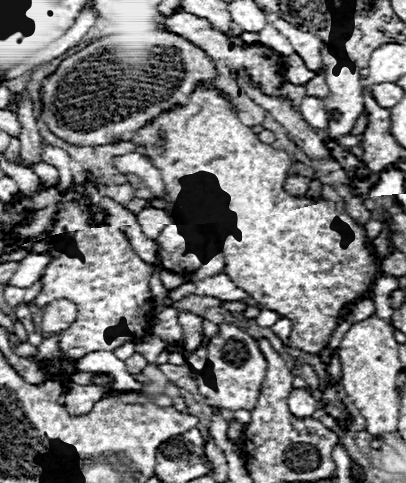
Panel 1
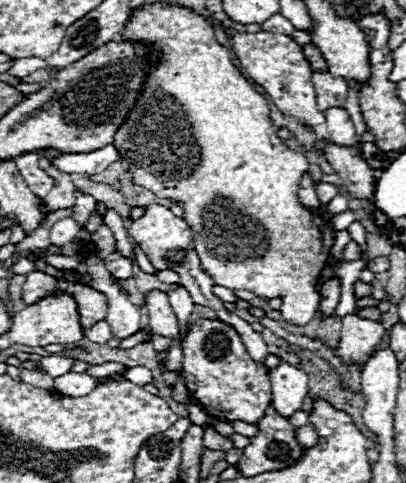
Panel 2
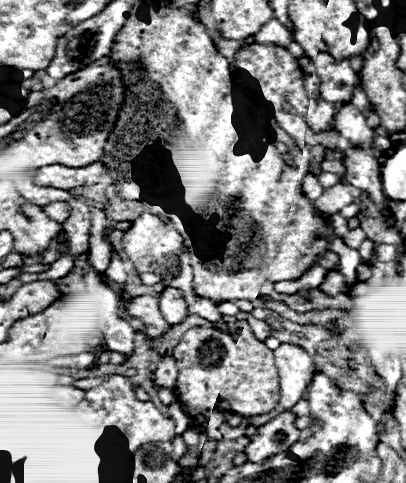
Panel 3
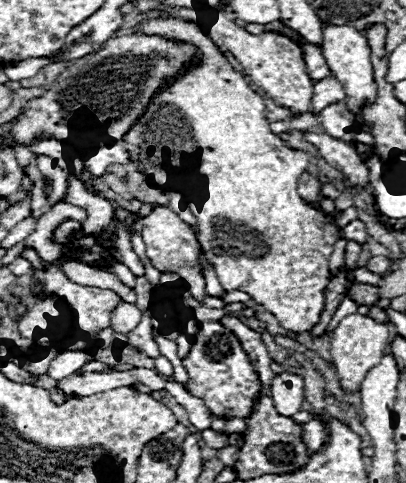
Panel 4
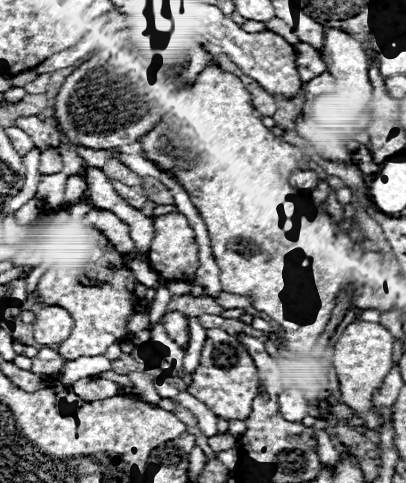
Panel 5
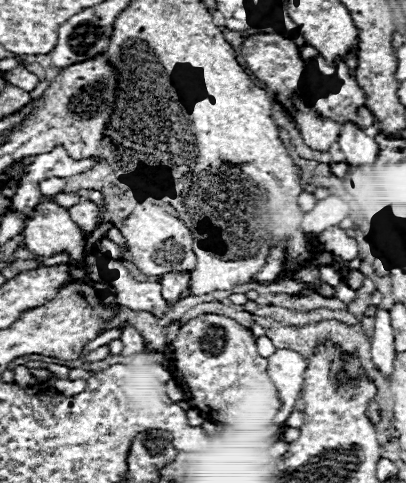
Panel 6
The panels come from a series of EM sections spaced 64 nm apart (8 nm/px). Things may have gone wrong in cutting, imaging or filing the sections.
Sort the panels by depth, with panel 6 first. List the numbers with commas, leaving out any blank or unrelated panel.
6, 3, 2, 4, 5, 1

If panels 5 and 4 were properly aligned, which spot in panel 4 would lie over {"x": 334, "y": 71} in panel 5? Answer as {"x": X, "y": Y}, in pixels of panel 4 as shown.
{"x": 340, "y": 76}

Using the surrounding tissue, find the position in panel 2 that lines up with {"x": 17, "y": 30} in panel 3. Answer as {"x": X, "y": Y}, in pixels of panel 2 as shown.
{"x": 21, "y": 18}

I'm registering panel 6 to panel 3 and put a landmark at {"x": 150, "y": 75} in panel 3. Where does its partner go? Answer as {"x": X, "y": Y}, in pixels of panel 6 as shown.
{"x": 154, "y": 63}

